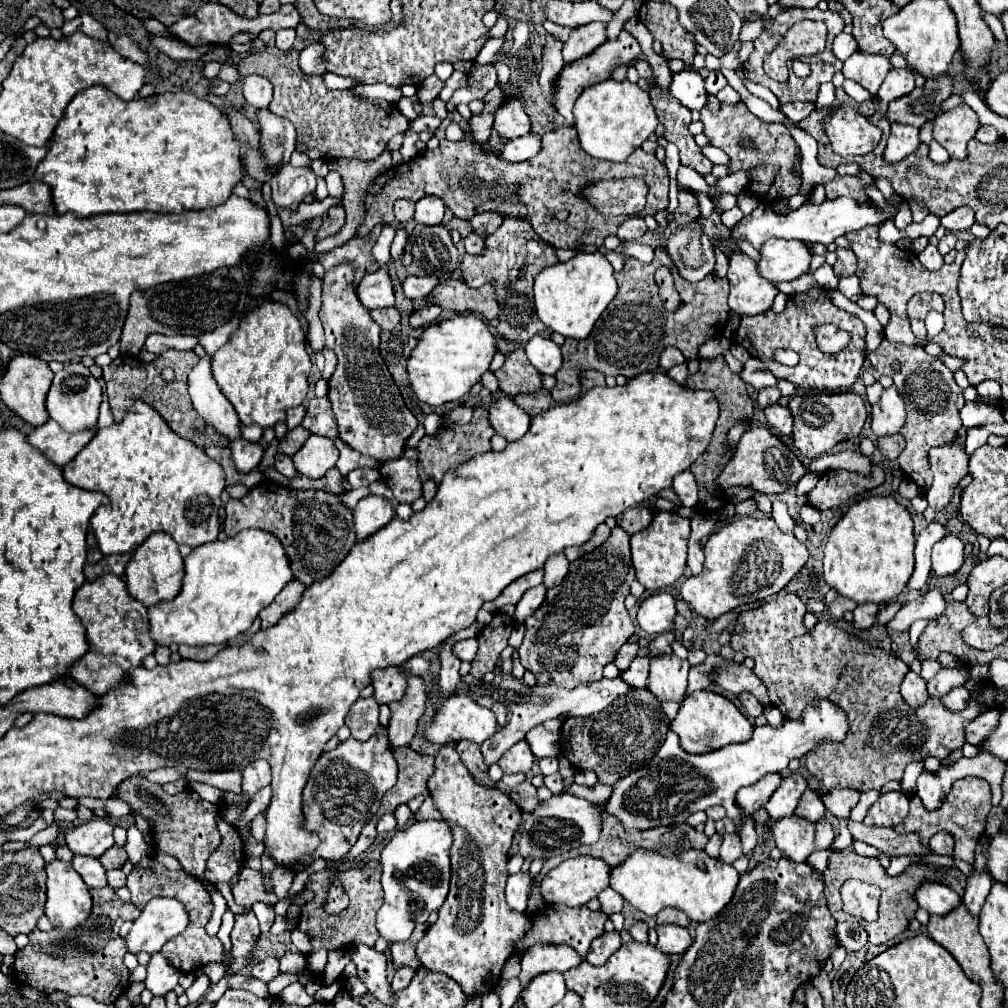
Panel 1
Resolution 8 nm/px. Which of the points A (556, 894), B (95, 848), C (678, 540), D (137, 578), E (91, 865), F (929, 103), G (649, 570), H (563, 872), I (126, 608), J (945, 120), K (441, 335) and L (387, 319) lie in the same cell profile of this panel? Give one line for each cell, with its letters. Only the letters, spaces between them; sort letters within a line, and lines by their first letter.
A H
B
C G
D
E
F
I
J
K
L

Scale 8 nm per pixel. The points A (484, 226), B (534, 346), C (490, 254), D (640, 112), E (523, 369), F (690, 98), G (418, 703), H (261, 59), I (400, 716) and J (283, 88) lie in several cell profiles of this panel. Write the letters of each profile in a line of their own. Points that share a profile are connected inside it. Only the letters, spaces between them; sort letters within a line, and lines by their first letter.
A
B
C
D
E
F
G I
H J

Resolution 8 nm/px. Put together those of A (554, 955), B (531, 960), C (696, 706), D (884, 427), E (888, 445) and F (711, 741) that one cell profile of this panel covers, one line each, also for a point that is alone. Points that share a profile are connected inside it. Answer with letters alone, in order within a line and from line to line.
A B
C F
D
E

